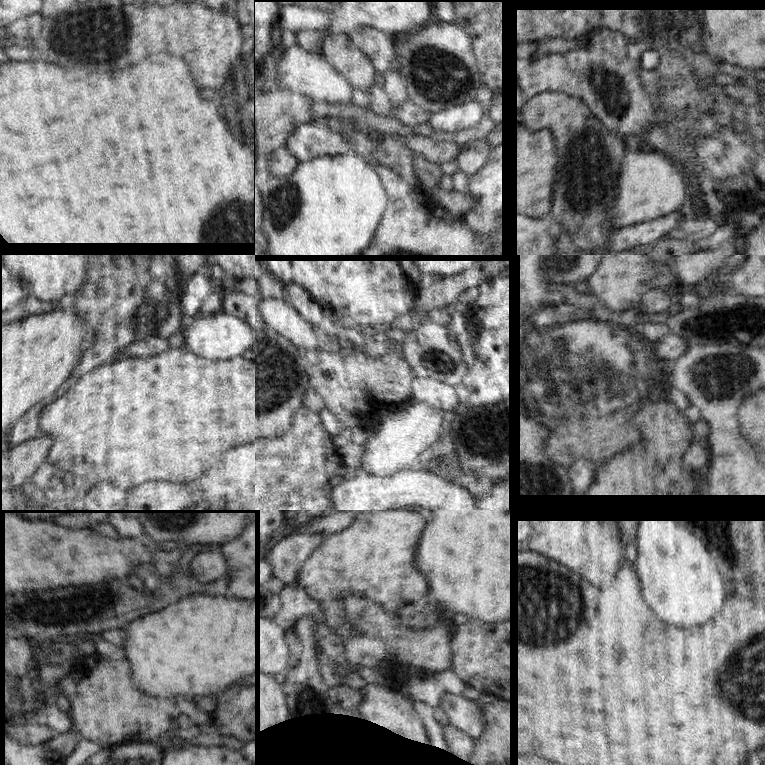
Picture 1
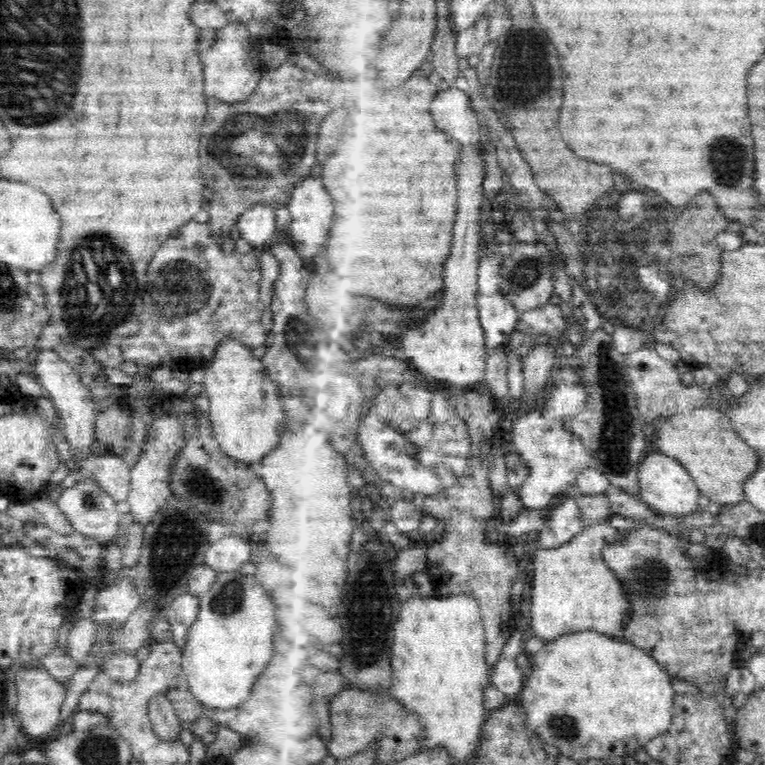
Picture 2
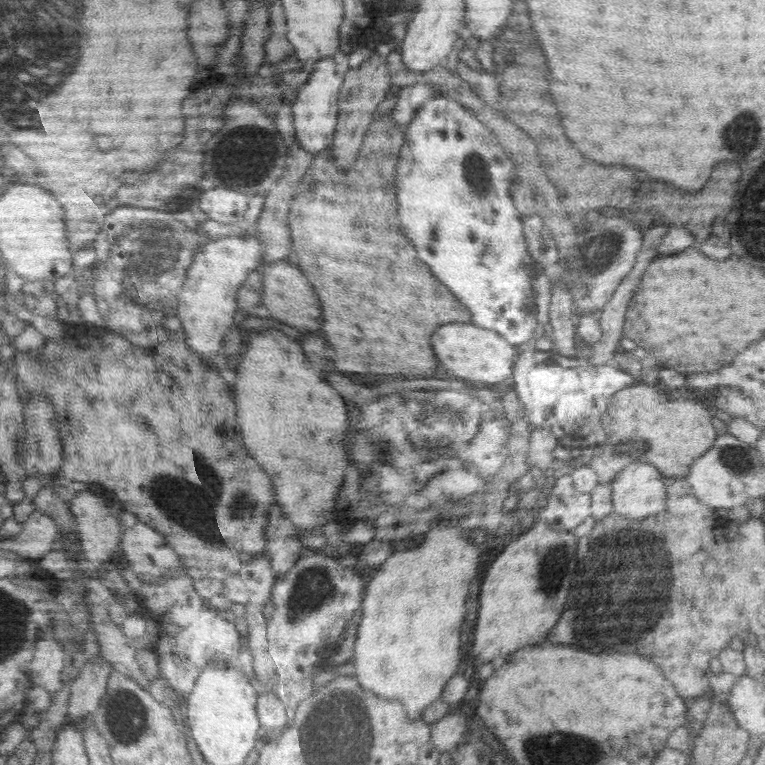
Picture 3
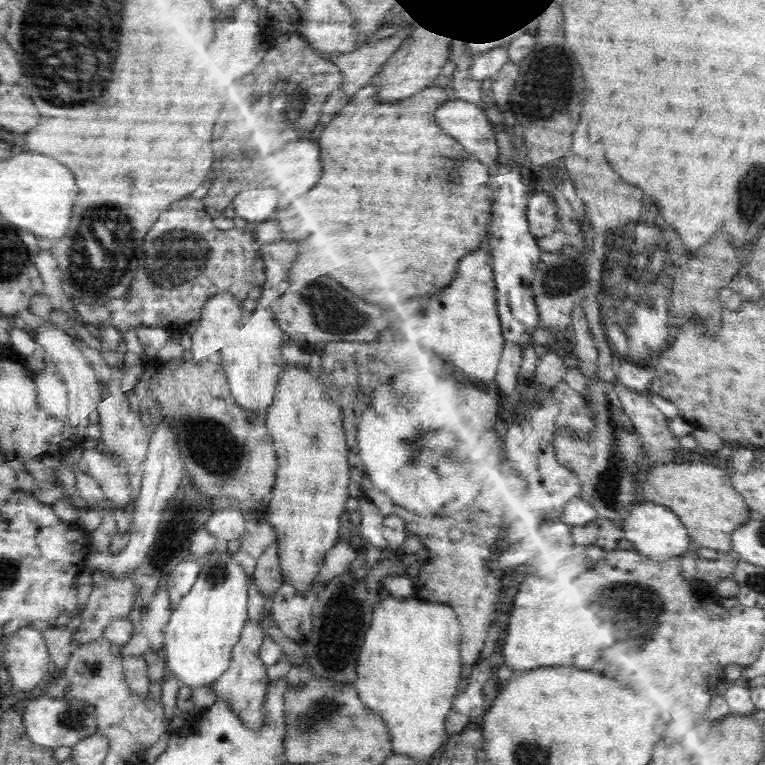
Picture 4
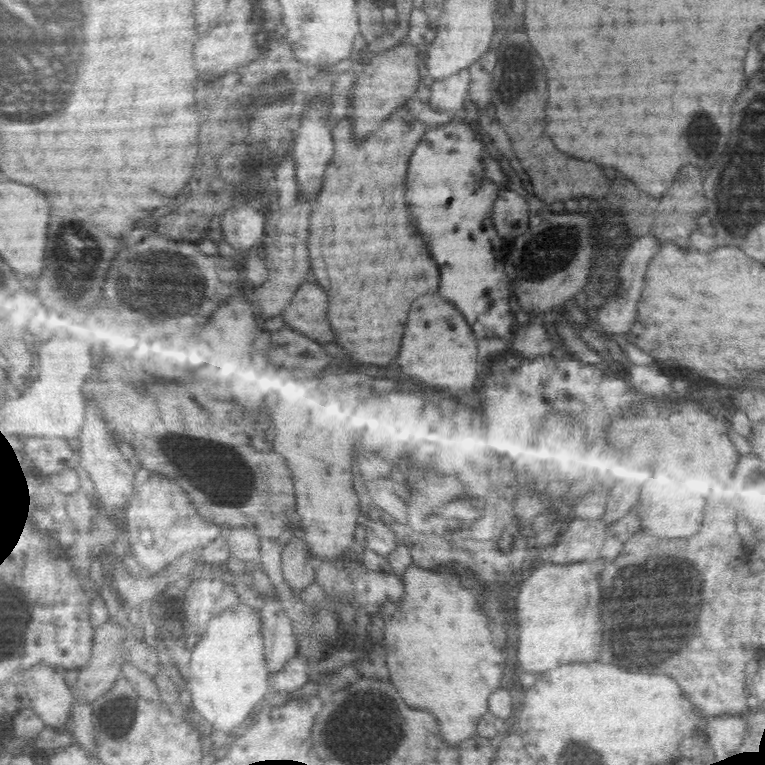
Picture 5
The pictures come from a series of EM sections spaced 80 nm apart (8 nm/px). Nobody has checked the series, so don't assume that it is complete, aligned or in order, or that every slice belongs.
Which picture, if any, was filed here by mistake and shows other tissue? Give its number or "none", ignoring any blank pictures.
none

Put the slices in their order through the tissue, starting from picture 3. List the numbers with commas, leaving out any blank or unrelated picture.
3, 5, 4, 2, 1

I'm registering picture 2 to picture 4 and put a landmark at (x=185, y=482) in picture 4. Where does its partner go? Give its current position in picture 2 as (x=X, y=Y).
(x=173, y=520)

